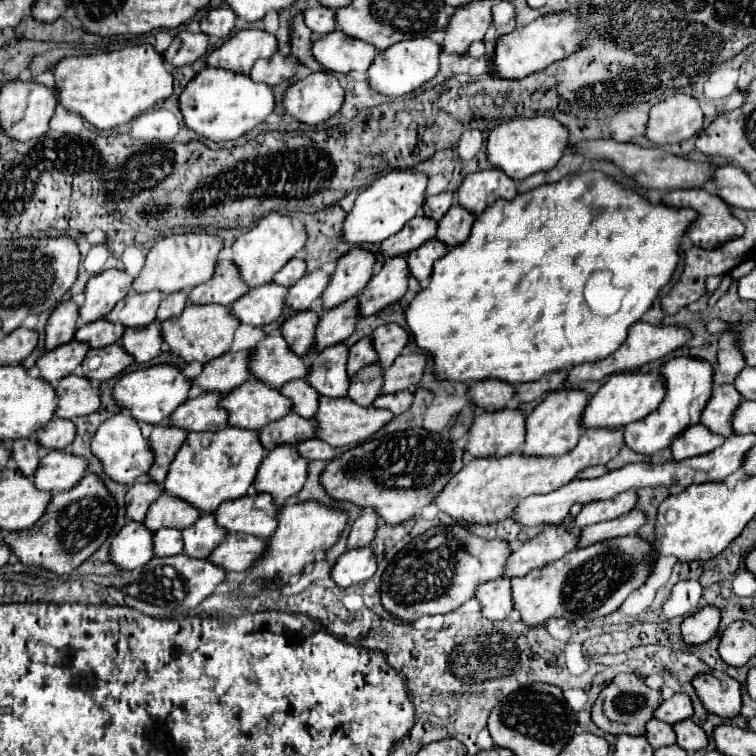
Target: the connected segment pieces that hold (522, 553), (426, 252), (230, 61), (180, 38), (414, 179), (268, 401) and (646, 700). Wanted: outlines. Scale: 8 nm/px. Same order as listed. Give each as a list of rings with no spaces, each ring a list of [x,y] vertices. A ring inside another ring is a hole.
[[[546,525],[542,531],[528,539],[518,551],[514,551],[506,565],[506,577],[524,577],[532,569],[544,567],[550,561],[576,549],[580,537],[572,535],[560,525]]]
[[[430,239],[426,241],[424,245],[420,245],[418,249],[410,251],[408,253],[408,267],[410,267],[410,273],[418,279],[418,281],[424,281],[424,279],[430,279],[432,275],[432,267],[434,263],[448,253],[448,245],[438,241],[438,239]]]
[[[242,29],[228,37],[218,49],[208,53],[206,65],[248,73],[256,59],[268,59],[276,53],[276,37],[260,29]]]
[[[180,31],[174,37],[174,41],[170,43],[170,47],[162,53],[162,57],[164,57],[166,65],[180,67],[180,65],[188,65],[188,63],[196,61],[206,51],[208,51],[208,35]]]
[[[394,169],[384,177],[378,177],[368,189],[364,189],[354,209],[348,213],[344,221],[344,239],[352,245],[360,243],[382,243],[384,239],[398,233],[412,217],[422,211],[422,203],[426,201],[428,175],[416,169]]]
[[[254,377],[226,393],[220,407],[228,411],[230,425],[254,431],[260,431],[268,423],[278,421],[292,411],[290,399],[282,397],[278,389],[272,389]]]
[[[620,673],[612,679],[610,685],[606,685],[594,707],[592,707],[592,721],[604,731],[604,733],[612,733],[612,735],[644,735],[644,727],[646,723],[652,719],[652,713],[656,711],[656,707],[662,703],[662,695],[656,689],[650,689],[644,685],[644,681],[634,675],[634,673]]]

